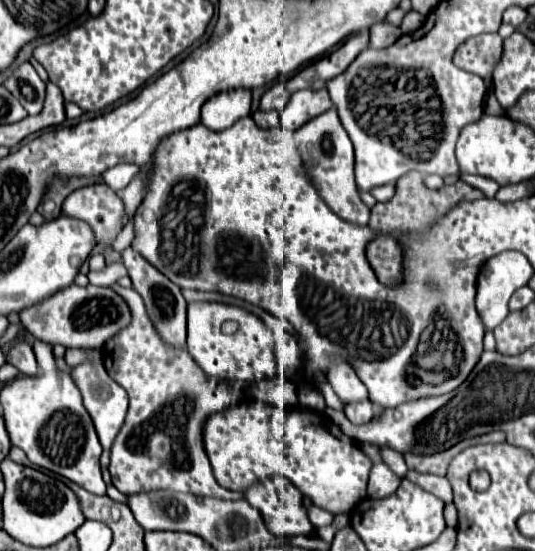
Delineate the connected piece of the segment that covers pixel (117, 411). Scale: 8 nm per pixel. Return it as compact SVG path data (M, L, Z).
M82 363L82 365L76 365L72 369L72 377L74 377L78 389L82 391L84 407L92 415L92 421L94 421L94 427L96 427L96 433L100 437L102 447L106 451L110 451L110 447L114 443L114 437L118 435L118 429L124 423L124 419L126 419L128 393L106 373L104 365L100 365L100 363Z

